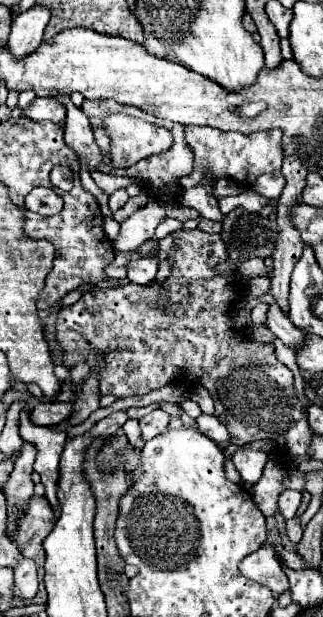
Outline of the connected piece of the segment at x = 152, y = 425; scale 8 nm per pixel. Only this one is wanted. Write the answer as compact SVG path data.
M155 409L151 413L147 413L145 417L139 419L139 425L141 425L141 439L143 441L149 441L151 437L163 433L163 429L169 425L169 415L161 409Z

